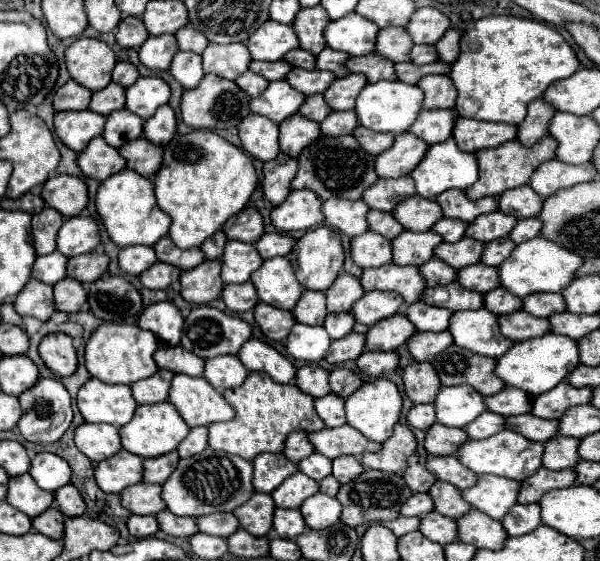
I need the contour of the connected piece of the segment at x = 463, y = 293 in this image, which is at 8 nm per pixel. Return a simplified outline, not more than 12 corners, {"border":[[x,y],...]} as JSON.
{"border":[[459,283],[427,287],[423,301],[451,311],[483,307],[483,295]]}

